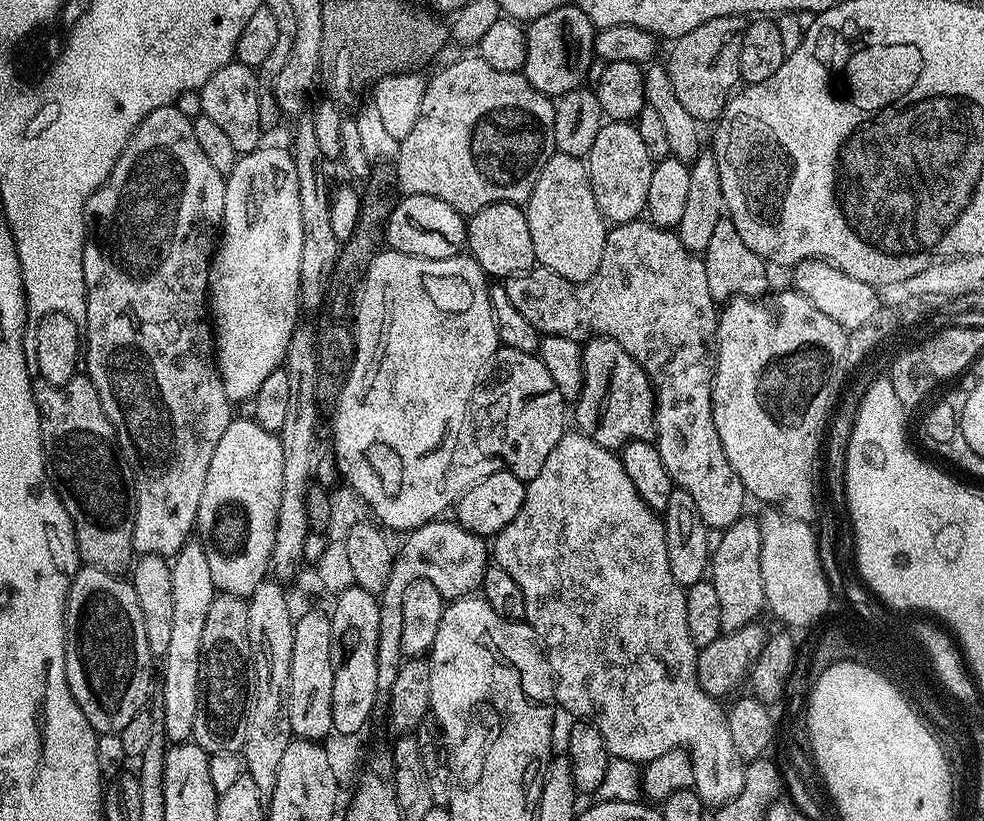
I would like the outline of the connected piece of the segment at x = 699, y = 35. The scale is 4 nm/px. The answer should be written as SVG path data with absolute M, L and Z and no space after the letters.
M723 16L722 18L710 18L702 22L702 26L694 26L690 34L682 34L675 37L672 53L666 59L666 67L670 74L670 83L674 85L674 95L682 107L690 113L697 122L715 122L719 120L721 112L733 95L734 89L741 83L740 79L740 55L744 45L745 17Z

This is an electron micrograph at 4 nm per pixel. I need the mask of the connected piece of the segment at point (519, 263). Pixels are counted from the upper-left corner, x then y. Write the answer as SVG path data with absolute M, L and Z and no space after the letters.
M498 202L471 213L466 220L466 248L488 278L517 276L537 267L528 214L518 204Z

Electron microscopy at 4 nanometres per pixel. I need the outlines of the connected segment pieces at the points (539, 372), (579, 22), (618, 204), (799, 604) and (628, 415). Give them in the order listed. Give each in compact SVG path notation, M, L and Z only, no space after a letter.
M506 347L496 349L496 355L490 365L492 381L488 385L477 387L472 393L472 433L476 436L476 446L481 448L487 456L496 456L507 471L513 472L518 479L525 482L538 478L538 470L542 470L546 458L550 458L550 450L558 446L563 438L564 408L566 402L554 386L554 378L550 378L550 370L542 366L539 355L522 350L510 350Z
M566 2L531 21L525 31L526 58L522 69L522 74L528 79L530 86L534 86L534 90L549 98L558 98L570 90L581 87L587 81L584 79L588 76L588 67L594 64L593 44L597 31L596 25L590 22L590 18L586 18L586 14L576 2Z
M613 120L601 124L586 163L594 202L598 202L598 210L609 225L625 224L645 215L654 161L646 154L646 145L642 143L642 134L638 134L635 123Z
M764 510L758 516L760 525L760 537L762 538L762 550L760 551L760 562L762 572L762 590L764 591L764 602L767 611L773 612L778 619L789 629L804 628L807 624L812 624L828 608L828 603L832 600L832 592L828 589L829 573L820 561L820 550L818 546L818 536L813 530L812 524L806 520L795 520L786 514L775 510Z
M608 336L591 337L583 345L583 350L584 381L579 398L574 401L575 427L586 438L598 442L598 446L613 450L623 448L631 440L652 440L656 430L656 399L652 393L652 381L648 379L642 366L638 366L638 362L634 362L634 358L630 358L630 354L626 354L626 350Z

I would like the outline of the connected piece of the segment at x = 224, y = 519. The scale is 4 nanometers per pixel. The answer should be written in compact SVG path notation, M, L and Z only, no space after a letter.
M233 418L226 426L226 434L218 438L214 458L210 458L210 470L206 470L206 486L202 486L202 502L198 502L196 515L195 531L200 545L206 550L210 578L217 593L247 598L269 575L278 502L282 502L282 442L279 435L265 430L254 418Z

